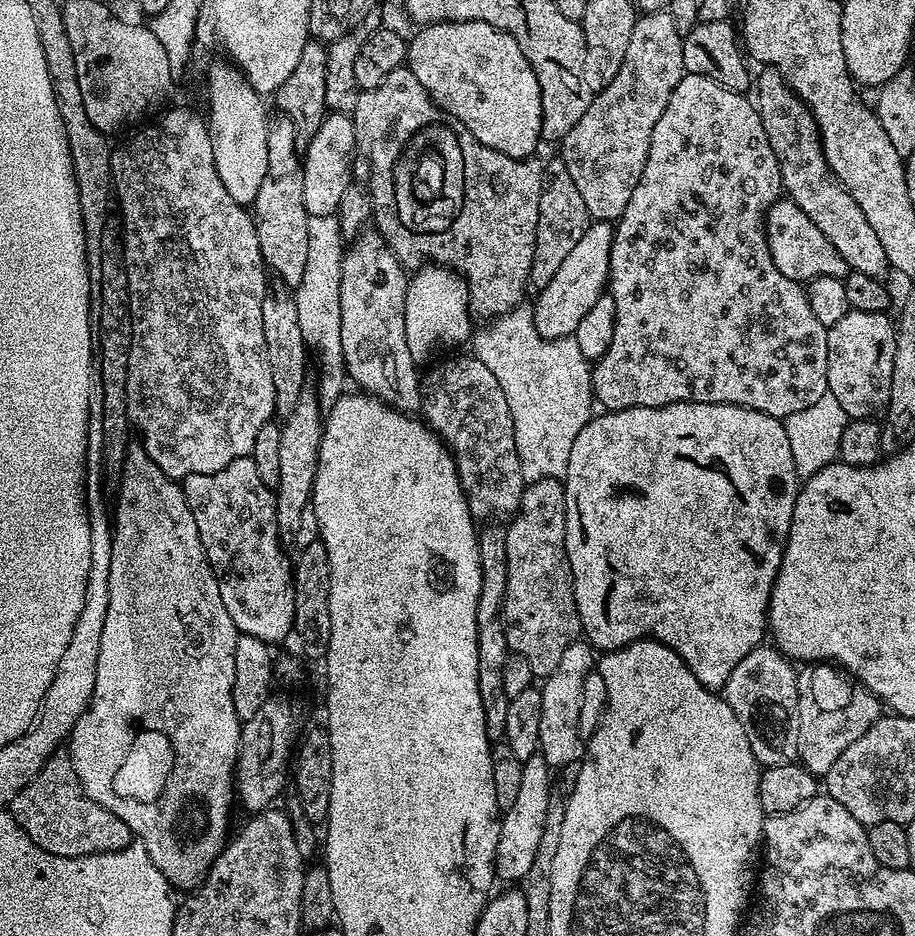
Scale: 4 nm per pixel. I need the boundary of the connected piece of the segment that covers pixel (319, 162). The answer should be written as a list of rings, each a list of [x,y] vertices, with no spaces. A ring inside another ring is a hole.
[[[333,111],[327,113],[302,154],[303,201],[309,215],[328,216],[339,211],[341,200],[352,184],[350,168],[357,146],[351,115]]]

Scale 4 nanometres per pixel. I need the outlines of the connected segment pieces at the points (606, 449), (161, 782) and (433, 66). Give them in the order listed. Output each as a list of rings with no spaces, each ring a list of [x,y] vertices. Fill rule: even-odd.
[[[702,402],[605,411],[593,415],[588,424],[582,426],[578,438],[574,438],[574,446],[570,449],[570,466],[562,483],[566,498],[566,554],[572,571],[574,598],[583,639],[601,653],[613,652],[635,640],[660,640],[680,655],[682,662],[690,666],[694,678],[698,678],[702,686],[713,690],[723,689],[734,666],[738,666],[738,662],[742,662],[750,650],[765,643],[769,631],[770,594],[782,566],[794,518],[794,506],[800,493],[802,480],[796,474],[794,454],[790,450],[790,438],[786,438],[783,419],[733,404]]]
[[[133,442],[125,450],[124,465],[120,468],[120,497],[116,500],[116,512],[114,508],[112,549],[110,550],[110,606],[106,606],[106,623],[102,626],[102,646],[98,646],[98,674],[94,678],[94,694],[90,698],[87,710],[81,714],[78,722],[72,728],[72,735],[66,741],[66,751],[70,762],[74,766],[74,774],[78,774],[78,782],[82,786],[84,793],[94,802],[98,802],[98,806],[110,810],[110,814],[118,814],[118,818],[122,818],[122,822],[126,822],[126,826],[130,826],[133,837],[139,844],[146,846],[146,854],[150,854],[154,866],[158,866],[158,870],[162,870],[162,874],[166,874],[166,878],[172,884],[173,889],[176,890],[180,890],[180,888],[184,888],[183,890],[195,889],[200,881],[207,876],[209,868],[212,867],[216,860],[216,855],[224,849],[225,844],[230,839],[228,823],[232,820],[232,802],[234,804],[237,799],[236,759],[239,756],[240,729],[242,725],[242,721],[240,721],[238,714],[234,710],[234,650],[236,649],[237,635],[238,633],[230,614],[226,614],[226,606],[222,606],[222,594],[218,594],[216,575],[212,573],[212,568],[208,564],[208,559],[202,546],[202,538],[198,534],[198,525],[194,523],[194,514],[190,514],[190,506],[186,502],[186,494],[183,487],[173,477],[167,476],[158,467],[158,462],[154,462],[154,458],[150,458],[150,454],[146,454],[143,444]]]
[[[444,20],[440,24],[425,24],[417,32],[420,33],[413,40],[409,39],[407,41],[408,55],[406,57],[406,67],[410,75],[418,78],[418,82],[422,82],[422,86],[432,95],[436,105],[439,108],[443,108],[445,112],[450,113],[458,122],[462,122],[466,126],[466,130],[470,130],[470,134],[474,134],[474,138],[482,142],[482,146],[490,146],[490,150],[498,150],[515,160],[529,159],[535,153],[532,151],[539,144],[542,144],[542,133],[540,131],[542,126],[542,94],[538,86],[538,78],[534,74],[530,62],[526,58],[526,54],[522,54],[522,46],[518,46],[518,42],[514,42],[514,38],[510,34],[506,34],[486,22],[478,22],[477,20],[467,20],[466,22]]]

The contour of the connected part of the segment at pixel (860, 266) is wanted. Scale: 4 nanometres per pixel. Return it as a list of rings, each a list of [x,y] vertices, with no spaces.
[[[764,70],[761,74],[760,89],[754,95],[754,103],[760,109],[762,130],[766,130],[766,138],[770,138],[770,150],[774,150],[774,158],[778,158],[780,182],[787,199],[793,200],[802,214],[806,214],[806,218],[810,218],[810,222],[830,238],[830,246],[842,254],[851,271],[887,277],[890,265],[886,250],[882,250],[878,234],[874,234],[858,202],[850,198],[846,186],[842,186],[840,179],[830,170],[812,112],[775,70]]]

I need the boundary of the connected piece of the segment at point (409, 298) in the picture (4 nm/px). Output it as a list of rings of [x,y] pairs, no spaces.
[[[426,264],[411,275],[406,292],[406,344],[417,364],[455,351],[462,343],[465,345],[474,330],[470,318],[468,284],[459,273],[441,265]]]

